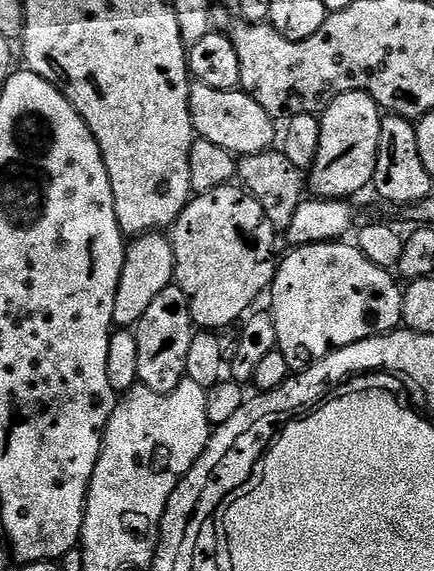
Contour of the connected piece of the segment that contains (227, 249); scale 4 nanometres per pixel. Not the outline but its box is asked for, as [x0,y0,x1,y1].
[172,185,276,329]

